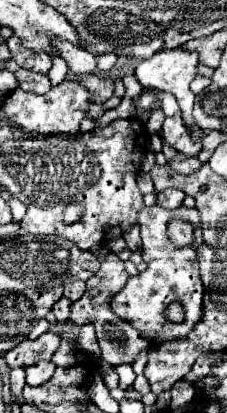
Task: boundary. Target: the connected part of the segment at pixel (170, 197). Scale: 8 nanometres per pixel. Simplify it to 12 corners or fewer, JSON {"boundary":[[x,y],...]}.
{"boundary":[[175,188],[157,194],[157,204],[169,210],[179,208],[185,194]]}

